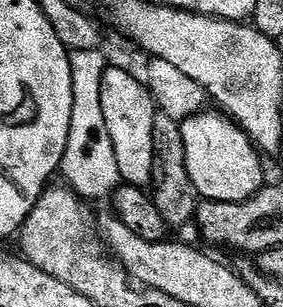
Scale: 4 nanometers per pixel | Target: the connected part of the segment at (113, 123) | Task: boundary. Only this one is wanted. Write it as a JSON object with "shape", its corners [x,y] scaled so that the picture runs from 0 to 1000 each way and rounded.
{"shape":[[[378,215],[357,270],[353,342],[364,352],[382,440],[406,479],[413,541],[435,593],[488,612],[534,606],[548,550],[541,417],[558,352],[519,274],[431,218]]]}

